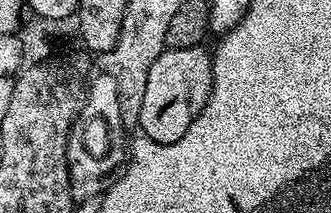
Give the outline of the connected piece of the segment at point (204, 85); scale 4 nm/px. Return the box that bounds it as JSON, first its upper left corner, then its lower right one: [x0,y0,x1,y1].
[138,44,212,145]

